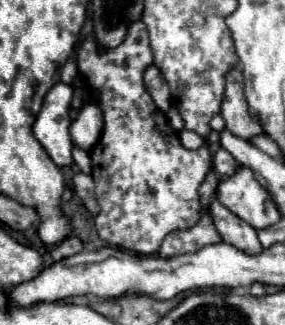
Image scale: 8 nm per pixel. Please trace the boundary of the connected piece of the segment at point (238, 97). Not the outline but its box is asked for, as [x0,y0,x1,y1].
[220,68,264,140]

